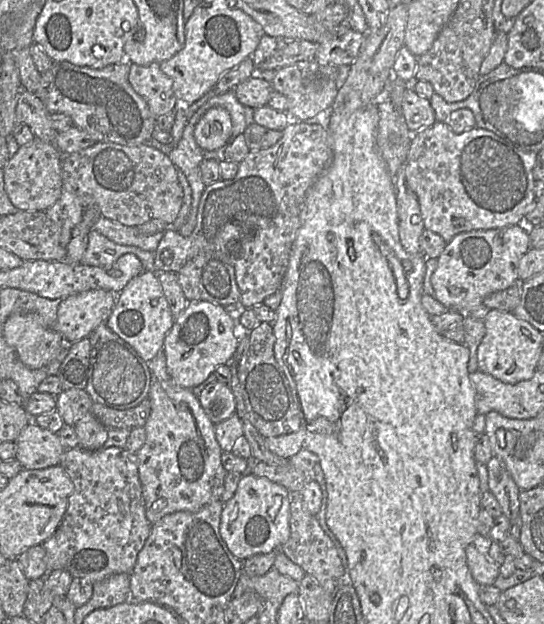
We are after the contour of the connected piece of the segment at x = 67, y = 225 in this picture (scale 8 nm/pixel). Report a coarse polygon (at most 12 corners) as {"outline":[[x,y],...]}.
{"outline":[[63,183],[57,202],[46,214],[67,248],[83,218],[84,204]]}

